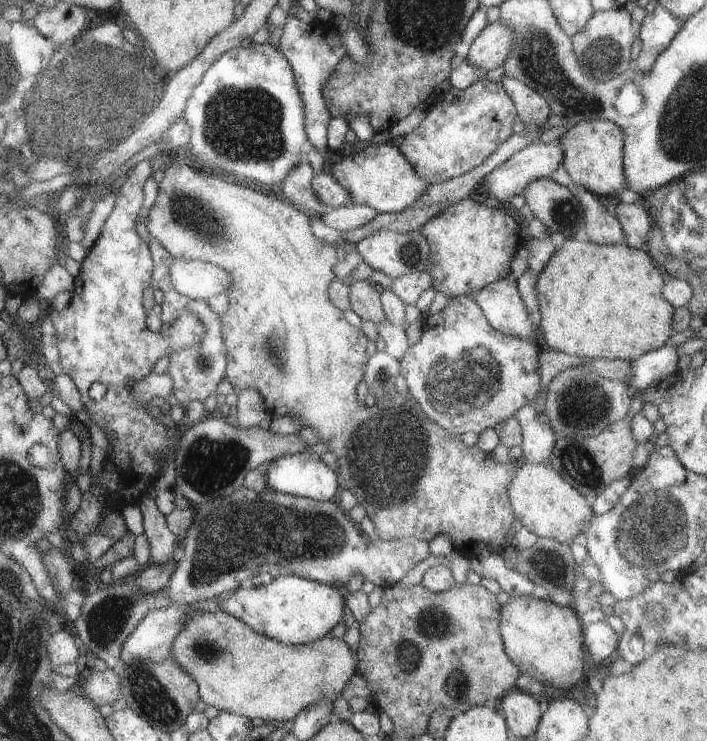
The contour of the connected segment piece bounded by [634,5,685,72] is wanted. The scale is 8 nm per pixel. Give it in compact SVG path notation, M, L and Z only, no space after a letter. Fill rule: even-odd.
M657 5L647 14L640 23L639 28L639 54L634 60L635 70L647 72L657 56L669 46L669 42L675 38L675 34L683 28L685 20L679 20L669 10Z

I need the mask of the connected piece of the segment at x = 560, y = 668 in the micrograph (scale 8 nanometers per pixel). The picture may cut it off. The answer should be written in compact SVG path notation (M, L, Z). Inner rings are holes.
M530 594L510 598L500 608L499 632L507 658L519 672L553 688L571 688L583 676L584 647L581 640L580 620L568 606L550 600L538 600Z

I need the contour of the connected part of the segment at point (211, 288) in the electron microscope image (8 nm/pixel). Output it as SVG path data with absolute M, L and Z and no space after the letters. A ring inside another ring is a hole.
M171 258L167 266L169 286L189 299L202 299L225 293L231 278L227 272L203 261Z

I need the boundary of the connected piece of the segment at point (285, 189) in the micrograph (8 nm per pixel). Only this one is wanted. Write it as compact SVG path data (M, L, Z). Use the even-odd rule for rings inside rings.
M301 156L297 166L293 166L293 170L289 170L289 174L281 180L281 184L277 188L281 190L282 200L293 204L299 211L313 212L313 214L321 216L327 206L321 204L311 192L310 184L314 175L308 160L305 156Z

